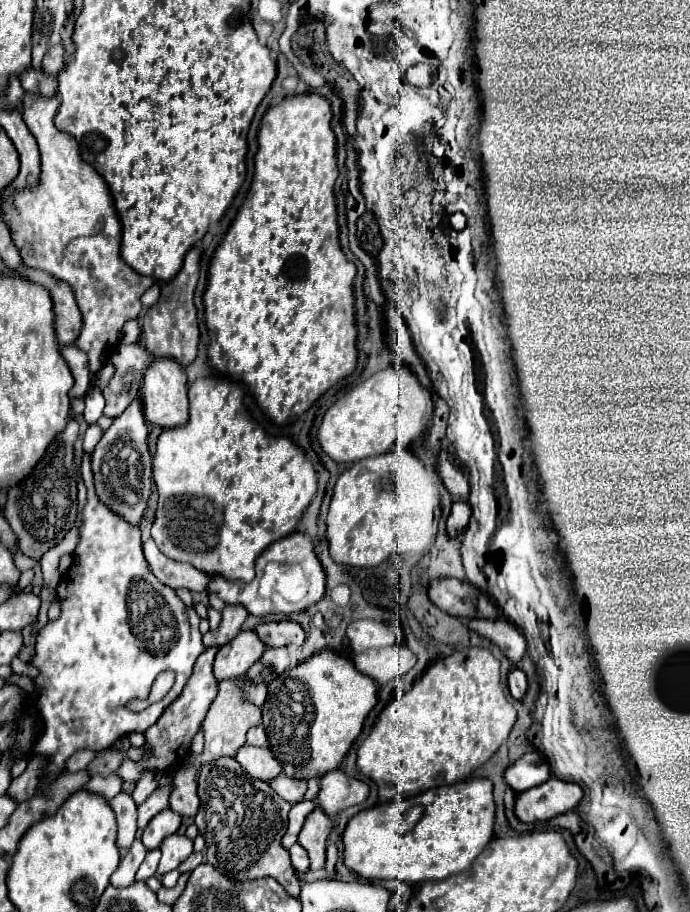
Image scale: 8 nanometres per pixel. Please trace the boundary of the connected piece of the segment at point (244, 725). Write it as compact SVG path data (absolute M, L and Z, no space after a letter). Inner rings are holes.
M221 680L217 698L213 700L213 704L211 704L211 708L209 708L209 712L201 724L203 734L205 734L205 750L201 756L189 758L185 764L195 762L195 766L201 768L203 762L211 762L211 760L221 758L221 756L235 756L239 746L245 744L247 730L259 722L261 722L261 708L255 706L253 702L245 700L243 682L241 680Z

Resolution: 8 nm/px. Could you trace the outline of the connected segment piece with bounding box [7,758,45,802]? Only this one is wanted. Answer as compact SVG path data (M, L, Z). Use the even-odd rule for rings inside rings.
M33 758L33 760L29 760L27 770L19 778L11 780L11 786L9 786L7 794L11 794L11 798L15 802L25 802L37 792L37 784L39 784L43 764L45 764L43 758Z

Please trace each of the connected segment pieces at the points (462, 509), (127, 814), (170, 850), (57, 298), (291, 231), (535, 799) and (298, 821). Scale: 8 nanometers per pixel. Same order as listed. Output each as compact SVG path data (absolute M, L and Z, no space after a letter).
M453 498L451 514L447 518L447 534L449 536L461 534L461 530L465 530L465 526L467 526L469 518L471 518L471 506L465 500L455 500Z
M119 792L109 806L113 808L113 812L117 814L117 824L119 824L119 832L117 832L117 846L119 848L129 848L135 840L135 832L137 832L137 806L133 802L133 798L125 792Z
M171 834L165 838L159 846L161 850L161 862L159 862L159 874L165 874L169 870L175 870L191 852L193 852L193 840L187 838L185 834Z
M19 266L17 274L49 290L53 298L57 342L75 344L75 338L79 336L79 330L81 330L81 318L79 318L79 308L75 306L75 296L71 294L71 288L67 286L67 282L61 282L43 270L27 268L27 266Z
M301 94L301 96L287 96L277 106L269 108L261 120L259 128L259 150L255 154L255 176L253 184L243 200L241 210L237 212L231 228L227 230L225 238L217 246L211 266L208 271L207 288L203 294L205 307L205 322L209 328L209 346L207 350L209 366L233 380L241 380L251 394L255 396L261 410L271 416L277 424L291 424L303 412L311 408L311 404L329 390L337 380L349 376L357 364L357 328L355 328L355 306L353 306L353 278L355 278L355 264L349 262L339 244L339 226L337 226L337 208L333 196L333 184L339 176L337 170L337 156L335 156L335 134L331 130L331 106L319 94Z
M551 776L547 782L517 794L515 798L515 816L521 822L549 820L557 814L563 814L579 804L583 790L573 784Z
M301 800L301 802L293 804L293 808L291 808L291 812L289 812L287 832L285 832L285 836L281 838L283 848L291 848L291 844L297 842L297 834L299 834L299 830L303 828L303 822L305 822L307 814L313 810L313 806L315 806L315 804L313 804L311 800Z

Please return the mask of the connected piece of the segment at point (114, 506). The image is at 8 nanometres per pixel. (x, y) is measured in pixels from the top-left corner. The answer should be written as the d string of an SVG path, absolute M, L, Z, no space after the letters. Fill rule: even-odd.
M135 400L105 430L91 460L99 498L103 498L103 502L107 502L111 510L123 514L129 522L135 524L141 522L151 494L151 454L147 450L147 432L149 430L147 430L147 420L141 412L141 402Z

